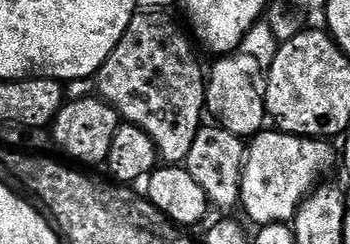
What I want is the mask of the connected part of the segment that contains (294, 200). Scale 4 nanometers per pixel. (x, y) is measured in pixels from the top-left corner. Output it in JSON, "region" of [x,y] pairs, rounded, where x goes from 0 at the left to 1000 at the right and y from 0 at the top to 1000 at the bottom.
{"region":[[[749,533],[723,557],[720,570],[709,578],[706,619],[700,627],[700,672],[691,680],[689,713],[689,791],[686,791],[686,832],[683,852],[703,869],[717,898],[726,902],[726,922],[754,926],[763,918],[826,918],[837,889],[846,885],[851,852],[860,848],[860,832],[871,820],[874,803],[894,783],[897,770],[909,766],[911,742],[906,738],[917,721],[917,701],[929,689],[929,668],[949,648],[951,623],[937,607],[931,578],[917,566],[874,566],[869,557],[834,557],[817,541],[800,533]]]}

